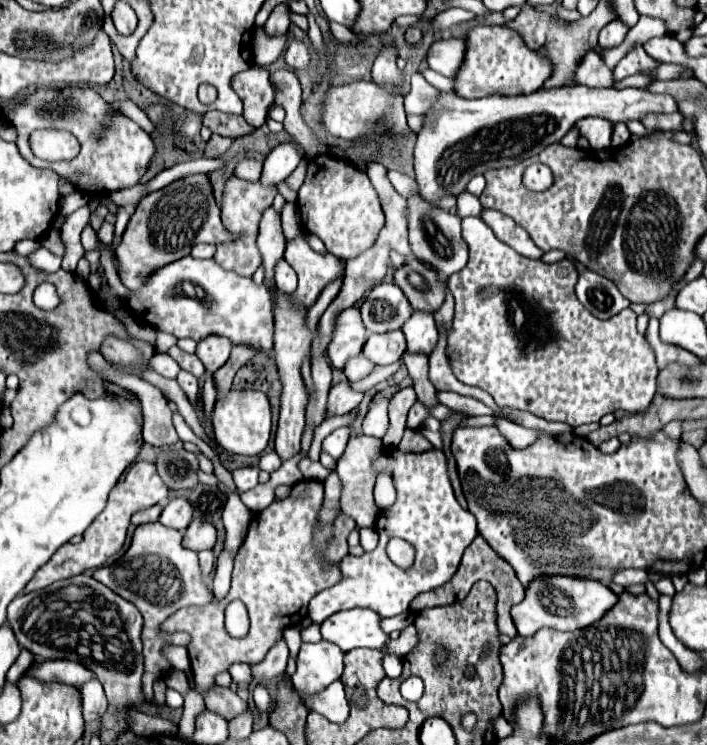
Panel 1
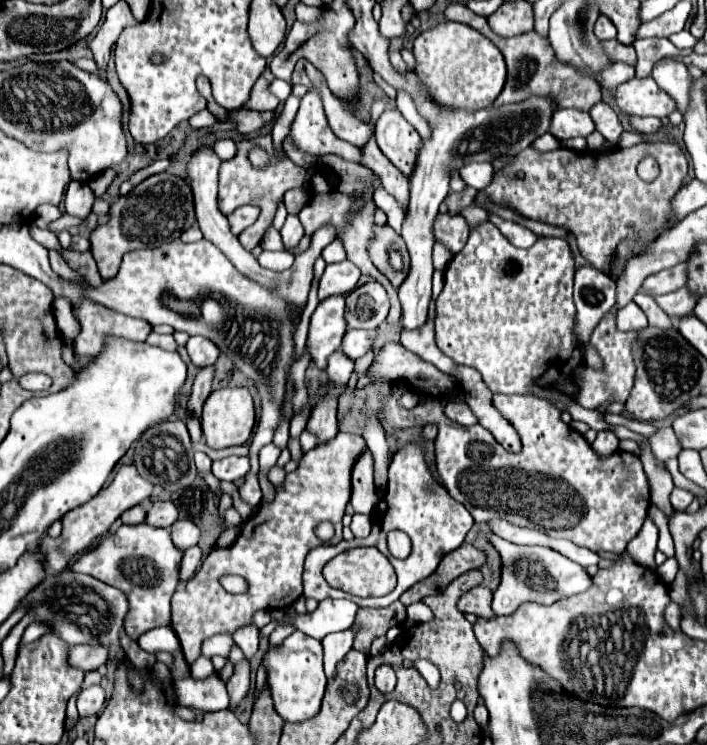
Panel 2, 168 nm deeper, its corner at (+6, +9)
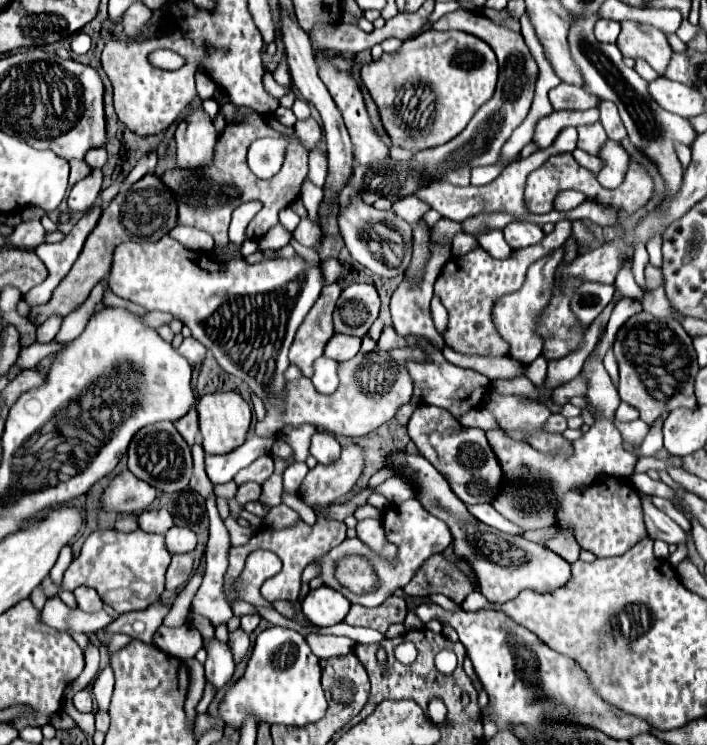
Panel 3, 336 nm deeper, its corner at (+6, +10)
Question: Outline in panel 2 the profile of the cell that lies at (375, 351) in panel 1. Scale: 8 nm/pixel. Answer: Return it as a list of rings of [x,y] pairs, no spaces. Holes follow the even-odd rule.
[[[349,329],[343,335],[343,343],[341,343],[341,351],[349,357],[349,359],[359,359],[363,357],[375,343],[375,335],[377,331],[363,331],[363,329]]]

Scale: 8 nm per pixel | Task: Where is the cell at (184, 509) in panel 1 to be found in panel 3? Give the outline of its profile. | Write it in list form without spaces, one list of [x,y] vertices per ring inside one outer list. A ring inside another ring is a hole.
[[[165,508],[159,510],[145,510],[139,514],[139,528],[153,534],[167,534],[173,526],[173,518]]]

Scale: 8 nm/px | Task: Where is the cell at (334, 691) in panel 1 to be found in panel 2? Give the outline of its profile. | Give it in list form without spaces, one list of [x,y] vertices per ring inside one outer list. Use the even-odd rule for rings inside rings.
[[[353,629],[341,631],[341,633],[331,633],[327,635],[321,645],[323,645],[323,661],[325,661],[325,675],[333,677],[335,675],[335,665],[341,661],[341,657],[351,649],[353,645]]]

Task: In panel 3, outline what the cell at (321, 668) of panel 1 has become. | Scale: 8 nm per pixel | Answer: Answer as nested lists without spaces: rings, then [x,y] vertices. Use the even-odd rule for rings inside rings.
[[[281,626],[263,630],[255,640],[245,676],[227,690],[219,712],[223,720],[235,728],[239,728],[251,712],[257,722],[269,724],[305,726],[321,720],[327,712],[327,700],[321,688],[319,658],[311,652],[307,640],[299,632]]]

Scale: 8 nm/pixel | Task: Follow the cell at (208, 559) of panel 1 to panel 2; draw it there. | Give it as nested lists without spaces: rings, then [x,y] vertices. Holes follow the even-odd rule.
[[[197,545],[191,547],[191,549],[187,549],[187,551],[183,553],[183,559],[181,559],[179,579],[181,579],[181,581],[191,579],[191,575],[195,575],[195,571],[201,567],[201,559],[203,559],[203,555],[201,555],[201,549],[199,549]]]

